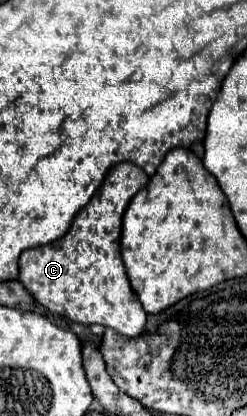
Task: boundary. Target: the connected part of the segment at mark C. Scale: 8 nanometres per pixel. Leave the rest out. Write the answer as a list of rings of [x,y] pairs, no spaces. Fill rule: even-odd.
[[[132,163],[114,165],[90,203],[76,215],[70,231],[56,243],[26,249],[20,255],[20,283],[52,313],[66,315],[82,325],[104,325],[124,337],[144,331],[146,313],[136,299],[120,253],[122,215],[130,199],[148,183],[148,175]]]

